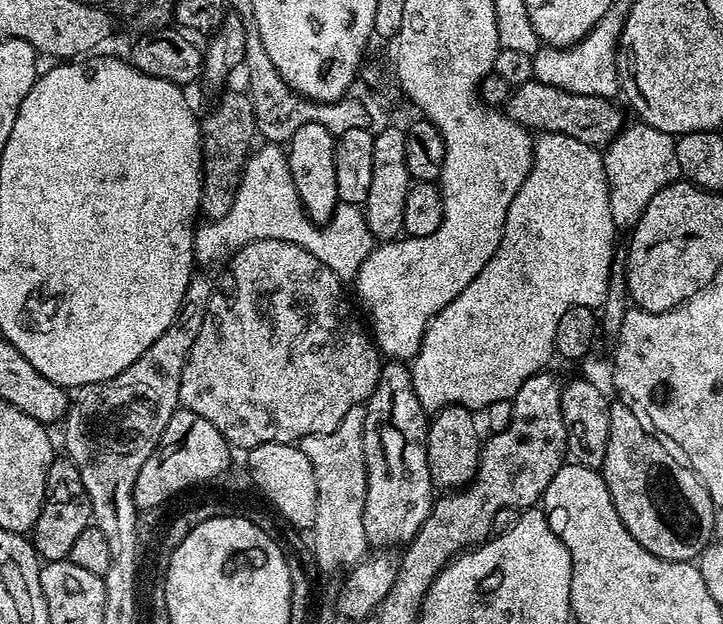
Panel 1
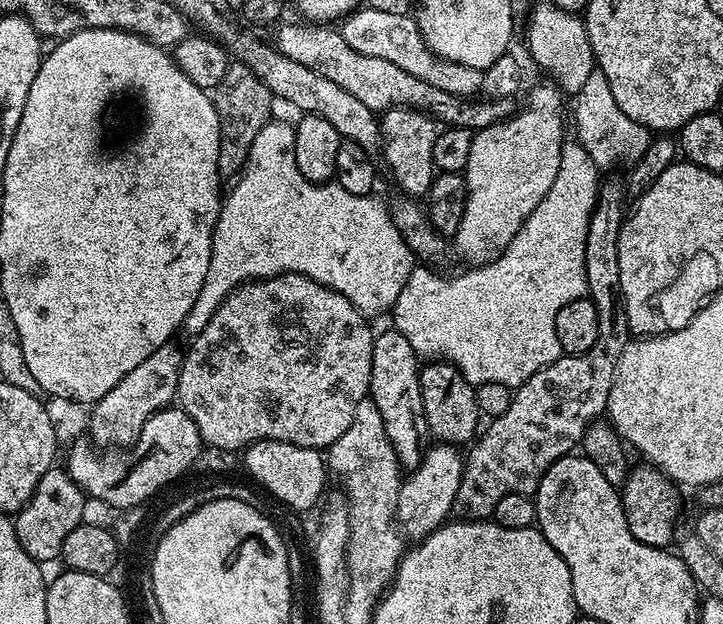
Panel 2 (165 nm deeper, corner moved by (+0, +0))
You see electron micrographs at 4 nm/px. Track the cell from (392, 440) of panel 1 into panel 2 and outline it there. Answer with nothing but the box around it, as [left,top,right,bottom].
[370,332,428,470]

